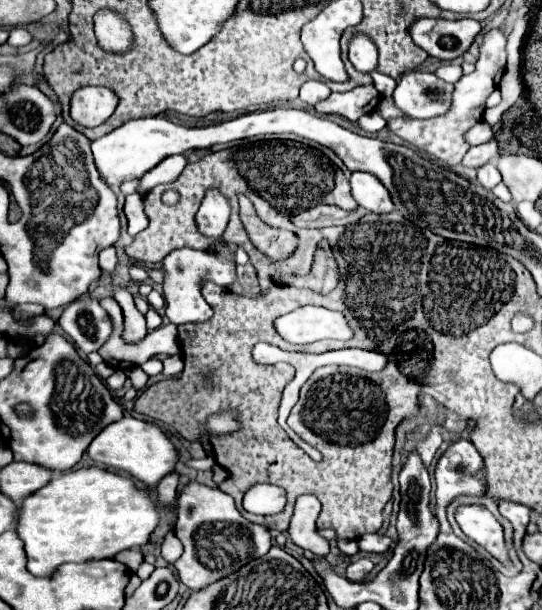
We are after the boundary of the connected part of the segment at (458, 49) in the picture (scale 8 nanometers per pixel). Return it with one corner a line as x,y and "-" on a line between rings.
418,19
410,27
410,35
418,47
430,57
452,61
462,57
480,33
480,23
474,19

